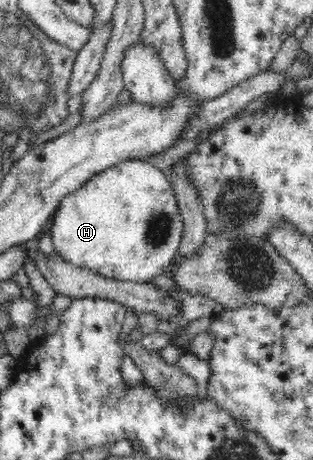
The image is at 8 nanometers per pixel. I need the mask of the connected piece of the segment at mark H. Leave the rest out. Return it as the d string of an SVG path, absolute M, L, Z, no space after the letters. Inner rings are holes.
M142 159L119 162L88 179L57 207L51 228L54 248L66 262L124 282L149 282L168 269L183 235L184 223L173 184L152 163Z

